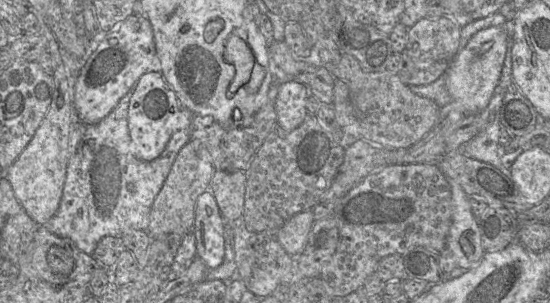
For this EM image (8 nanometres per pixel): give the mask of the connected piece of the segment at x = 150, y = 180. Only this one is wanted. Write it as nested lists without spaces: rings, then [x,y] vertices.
[[[135,85],[120,99],[117,106],[104,119],[95,124],[85,124],[74,119],[68,146],[66,180],[59,208],[43,226],[62,238],[69,238],[84,253],[93,255],[99,241],[105,236],[122,236],[132,230],[148,231],[150,212],[154,201],[171,171],[180,150],[191,140],[191,125],[194,114],[182,108],[177,127],[163,153],[152,161],[144,161],[133,151],[128,128],[129,104]]]

